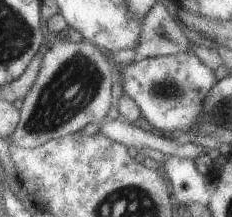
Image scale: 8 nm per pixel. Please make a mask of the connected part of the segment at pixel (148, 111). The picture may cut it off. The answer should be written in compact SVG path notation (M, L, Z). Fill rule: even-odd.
M178 53L135 59L129 64L114 66L114 79L123 88L122 94L136 103L141 116L162 132L181 130L188 134L198 120L205 94L216 82L213 70L206 67L195 54Z

